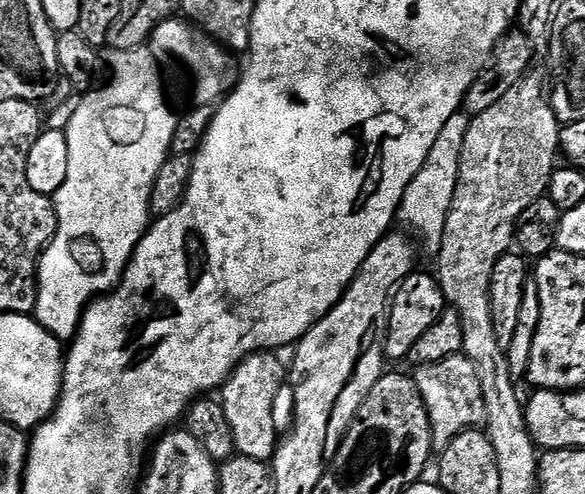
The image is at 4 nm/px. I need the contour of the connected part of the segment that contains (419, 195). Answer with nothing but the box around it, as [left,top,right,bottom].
[398,112,469,256]

